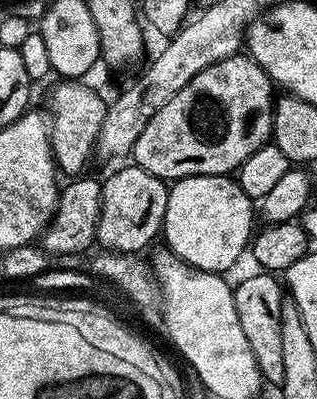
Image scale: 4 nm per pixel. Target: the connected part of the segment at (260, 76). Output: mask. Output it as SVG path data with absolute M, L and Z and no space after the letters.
M236 54L201 70L189 86L181 86L141 130L133 153L134 167L153 174L161 181L174 182L190 176L226 176L234 173L263 144L271 140L273 82L247 54Z

